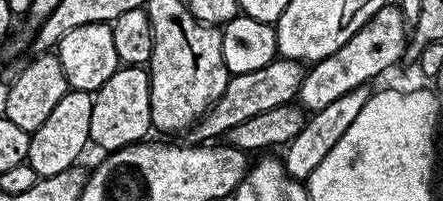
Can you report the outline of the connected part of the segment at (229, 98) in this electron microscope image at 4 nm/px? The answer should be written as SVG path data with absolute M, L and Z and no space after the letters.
M279 56L274 61L264 64L264 68L256 68L256 72L233 75L228 80L222 95L194 123L193 141L206 144L211 140L221 139L218 138L221 134L222 137L229 135L230 130L236 128L236 124L244 124L244 120L252 120L252 116L260 116L260 112L269 112L272 108L291 105L297 99L303 73L303 63Z

